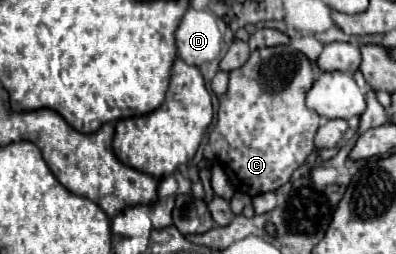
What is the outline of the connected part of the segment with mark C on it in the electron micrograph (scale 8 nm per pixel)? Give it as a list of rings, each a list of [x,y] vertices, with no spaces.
[[[292,44],[274,46],[274,48],[260,48],[252,52],[248,62],[230,72],[230,84],[228,92],[220,96],[218,104],[218,122],[214,132],[210,134],[210,148],[216,154],[220,166],[224,168],[230,184],[248,194],[258,196],[270,190],[278,190],[282,184],[286,184],[296,168],[304,164],[304,160],[316,150],[314,136],[320,126],[320,116],[306,108],[304,98],[306,92],[312,86],[312,64],[308,58],[296,50]]]

